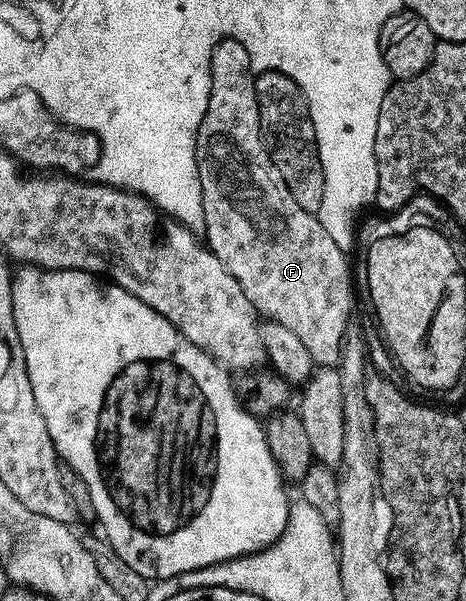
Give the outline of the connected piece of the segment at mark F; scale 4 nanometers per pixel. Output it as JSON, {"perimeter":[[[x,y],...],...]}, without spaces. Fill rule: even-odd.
{"perimeter":[[[223,39],[215,46],[211,58],[209,109],[205,109],[205,117],[199,126],[197,145],[195,146],[197,173],[201,177],[201,201],[205,205],[205,242],[211,248],[212,253],[221,261],[221,265],[225,265],[225,269],[229,269],[229,273],[233,273],[233,277],[237,277],[241,289],[245,289],[245,297],[249,297],[249,301],[255,306],[256,312],[264,320],[280,322],[290,332],[295,333],[306,349],[309,349],[309,353],[312,354],[316,364],[335,365],[341,358],[343,341],[349,331],[347,322],[351,319],[351,267],[347,264],[349,255],[348,252],[337,249],[333,237],[329,237],[329,233],[325,233],[316,212],[306,211],[301,209],[301,205],[297,205],[293,193],[289,193],[289,185],[285,185],[285,177],[281,177],[277,165],[271,159],[268,144],[263,138],[262,131],[259,130],[259,106],[255,96],[255,76],[256,72],[251,70],[251,58],[249,53],[245,53],[245,45],[241,45],[241,41]]]}

